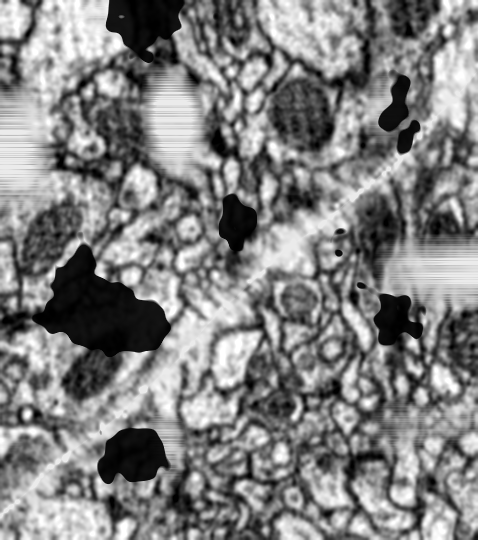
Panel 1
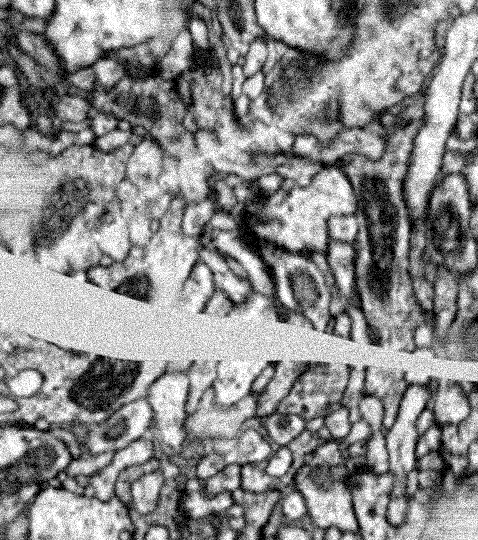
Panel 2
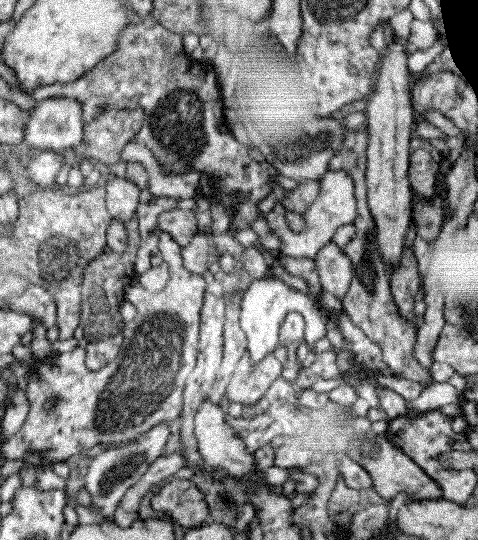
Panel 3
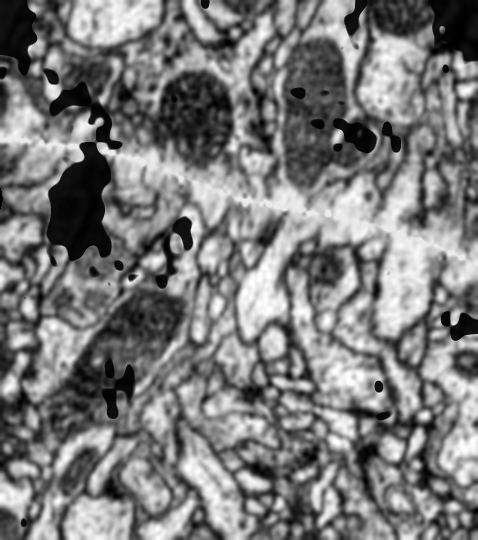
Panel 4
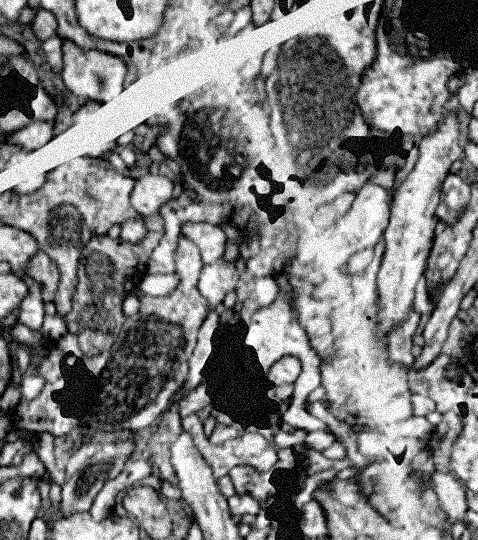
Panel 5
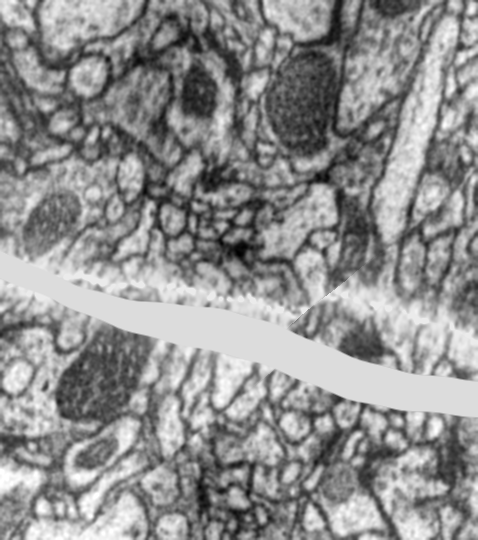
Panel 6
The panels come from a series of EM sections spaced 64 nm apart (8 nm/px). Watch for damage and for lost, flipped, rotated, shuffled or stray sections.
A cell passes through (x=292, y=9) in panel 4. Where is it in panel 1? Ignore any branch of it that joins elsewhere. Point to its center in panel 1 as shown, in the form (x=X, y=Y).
(x=253, y=71)

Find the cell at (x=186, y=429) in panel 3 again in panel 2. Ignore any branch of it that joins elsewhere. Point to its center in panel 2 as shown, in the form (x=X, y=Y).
(x=199, y=288)

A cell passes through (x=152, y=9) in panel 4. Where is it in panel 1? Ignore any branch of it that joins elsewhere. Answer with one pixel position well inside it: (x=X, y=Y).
(x=80, y=26)

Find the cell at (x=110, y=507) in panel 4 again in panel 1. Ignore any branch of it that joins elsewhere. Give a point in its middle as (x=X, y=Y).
(x=60, y=528)

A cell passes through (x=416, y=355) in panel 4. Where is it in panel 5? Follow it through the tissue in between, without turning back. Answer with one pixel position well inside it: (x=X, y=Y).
(x=400, y=341)

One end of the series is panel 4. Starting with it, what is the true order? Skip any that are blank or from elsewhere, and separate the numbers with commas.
4, 5, 3, 6, 2, 1

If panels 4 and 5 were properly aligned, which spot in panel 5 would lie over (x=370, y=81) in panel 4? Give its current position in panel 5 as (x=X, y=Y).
(x=381, y=95)

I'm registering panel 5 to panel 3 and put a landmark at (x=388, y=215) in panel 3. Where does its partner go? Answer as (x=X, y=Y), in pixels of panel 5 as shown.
(x=404, y=250)

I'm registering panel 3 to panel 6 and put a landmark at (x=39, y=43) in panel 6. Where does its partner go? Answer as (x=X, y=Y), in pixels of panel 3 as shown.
(x=2, y=91)

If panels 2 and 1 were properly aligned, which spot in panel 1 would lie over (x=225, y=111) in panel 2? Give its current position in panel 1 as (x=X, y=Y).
(x=223, y=126)

